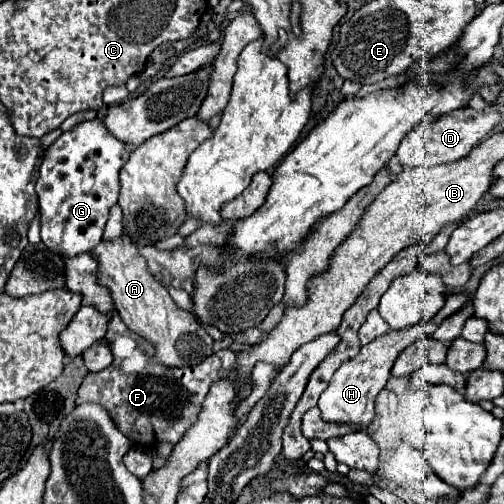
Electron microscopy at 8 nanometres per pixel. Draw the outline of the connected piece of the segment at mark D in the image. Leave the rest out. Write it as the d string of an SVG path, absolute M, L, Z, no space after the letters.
M474 95L464 109L454 109L450 113L440 115L434 123L420 123L412 129L400 143L396 151L396 161L404 167L434 167L454 163L466 157L486 135L494 131L502 123L502 115L498 113L496 105L486 103L482 97Z

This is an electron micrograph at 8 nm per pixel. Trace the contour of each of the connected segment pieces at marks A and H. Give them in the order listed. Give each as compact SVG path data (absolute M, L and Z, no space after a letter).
M126 235L112 241L102 239L98 247L90 249L90 255L98 261L98 283L110 291L120 319L132 333L152 343L152 363L160 363L164 367L188 367L198 365L212 355L214 339L196 323L196 317L190 311L180 309L166 287L148 273L148 265L144 257L138 255L136 243L132 243Z
M452 293L448 295L446 299L446 307L432 319L432 321L426 321L426 323L420 323L420 325L412 325L412 329L404 329L404 331L388 331L380 337L376 337L374 341L370 341L368 345L364 345L360 349L360 353L346 361L330 379L330 385L324 389L324 393L320 395L318 399L318 407L322 411L322 417L324 421L332 421L332 423L350 423L350 425L356 425L360 429L366 429L366 425L372 421L374 417L374 399L376 395L384 389L388 377L390 377L390 369L396 361L396 357L412 343L424 339L424 337L430 337L434 333L434 329L450 315L454 315L456 311L460 311L466 301L470 299L468 293Z

